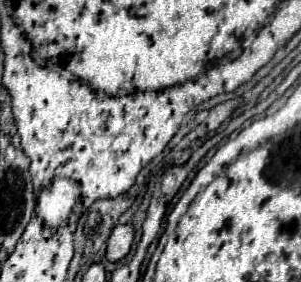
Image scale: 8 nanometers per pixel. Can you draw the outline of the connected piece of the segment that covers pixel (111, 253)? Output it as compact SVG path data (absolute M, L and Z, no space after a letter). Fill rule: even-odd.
M117 225L111 231L111 237L107 241L107 259L109 261L119 261L123 259L133 245L133 225Z

